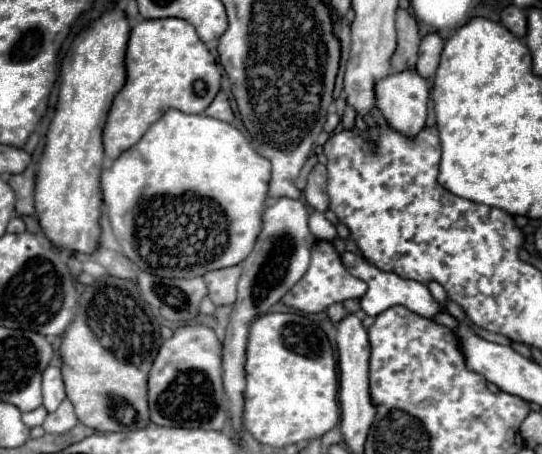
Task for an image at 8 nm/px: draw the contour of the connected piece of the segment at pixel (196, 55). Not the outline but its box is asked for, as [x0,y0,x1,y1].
[103,19,221,159]

